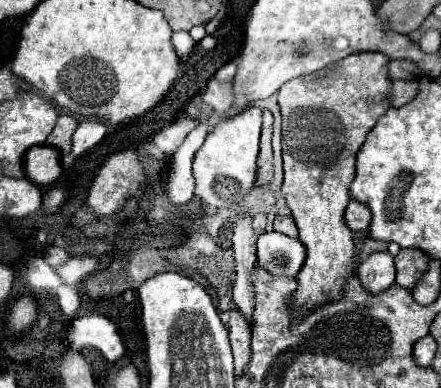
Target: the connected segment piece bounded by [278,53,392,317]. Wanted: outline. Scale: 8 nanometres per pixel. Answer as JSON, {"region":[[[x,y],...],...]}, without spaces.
{"region":[[[356,53],[330,67],[288,81],[278,91],[282,111],[282,195],[300,231],[300,241],[308,249],[304,267],[296,275],[298,287],[290,297],[290,315],[302,317],[310,309],[338,301],[346,281],[354,277],[354,241],[344,223],[344,209],[350,201],[348,187],[354,179],[356,153],[376,121],[392,109],[392,81],[386,55]]]}

